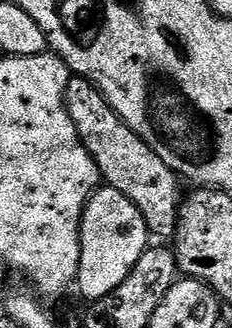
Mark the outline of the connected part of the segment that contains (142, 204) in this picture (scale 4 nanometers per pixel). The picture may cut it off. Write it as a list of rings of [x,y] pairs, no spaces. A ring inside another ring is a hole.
[[[84,79],[70,80],[65,104],[69,106],[69,114],[81,135],[81,141],[101,171],[104,184],[118,189],[135,203],[154,238],[172,238],[181,219],[183,202],[182,182],[178,174],[167,167],[167,163],[163,163],[149,144],[114,111],[96,85]]]

